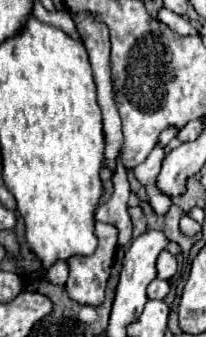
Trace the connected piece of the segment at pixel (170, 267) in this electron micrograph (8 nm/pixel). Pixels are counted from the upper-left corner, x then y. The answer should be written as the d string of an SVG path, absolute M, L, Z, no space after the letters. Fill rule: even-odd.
M163 250L157 258L157 278L169 280L175 272L177 272L177 258L169 250Z

